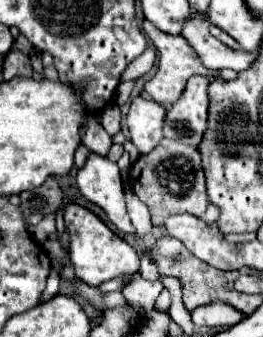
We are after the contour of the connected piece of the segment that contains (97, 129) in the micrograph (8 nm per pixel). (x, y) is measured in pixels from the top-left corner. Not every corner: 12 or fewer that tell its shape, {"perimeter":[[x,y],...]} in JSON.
{"perimeter":[[88,116],[82,130],[82,144],[92,152],[106,156],[112,138]]}

